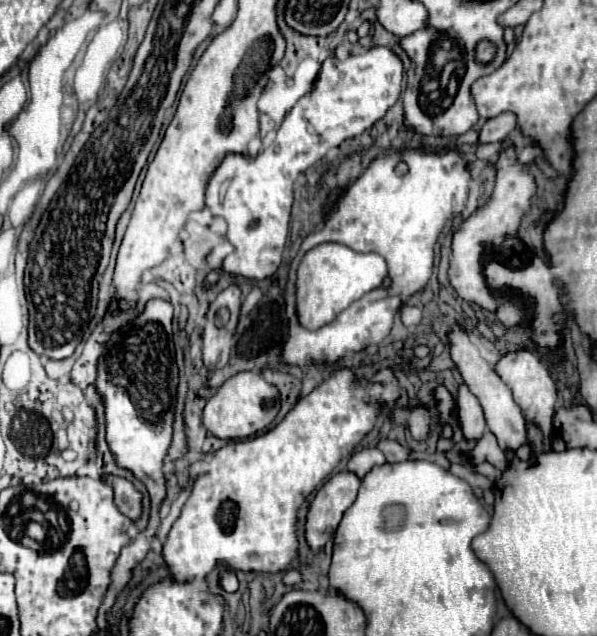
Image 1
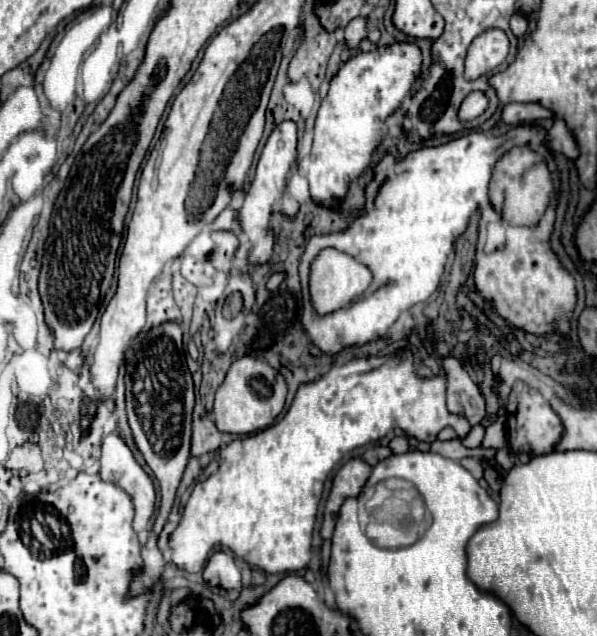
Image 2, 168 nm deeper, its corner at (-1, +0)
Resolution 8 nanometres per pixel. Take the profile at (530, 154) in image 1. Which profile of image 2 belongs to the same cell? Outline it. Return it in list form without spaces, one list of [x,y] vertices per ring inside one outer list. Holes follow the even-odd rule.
[[[557,119],[555,125],[549,129],[549,137],[547,137],[547,145],[553,153],[563,153],[569,159],[577,159],[579,157],[579,147],[577,141],[571,133],[571,129],[567,127],[567,123],[563,119]]]

